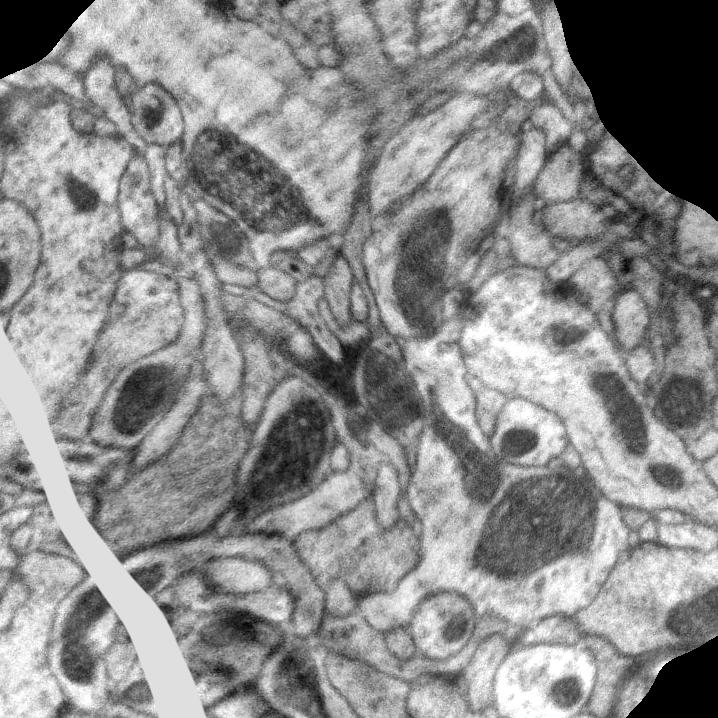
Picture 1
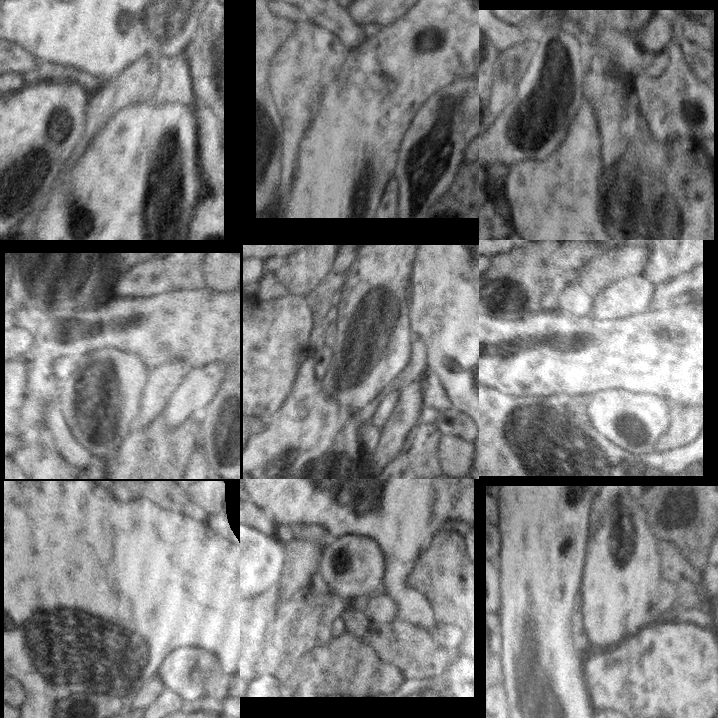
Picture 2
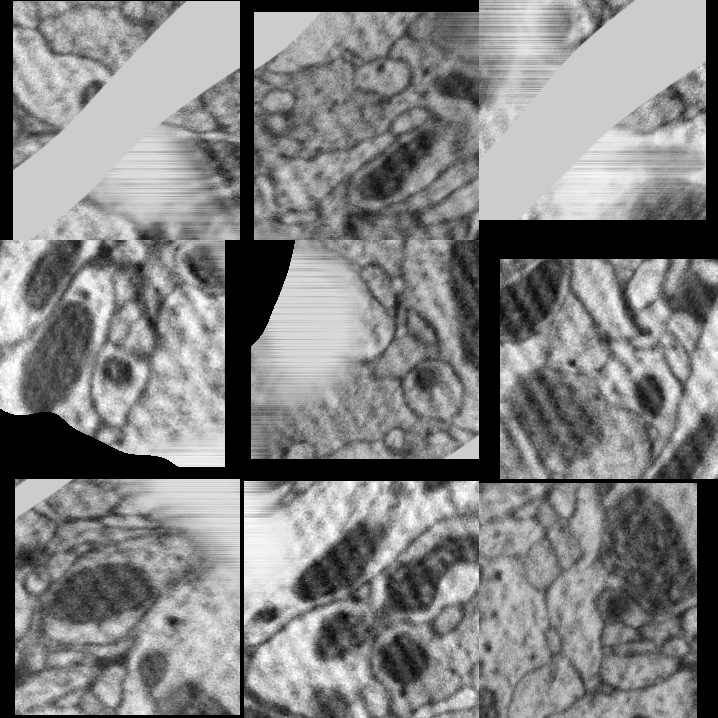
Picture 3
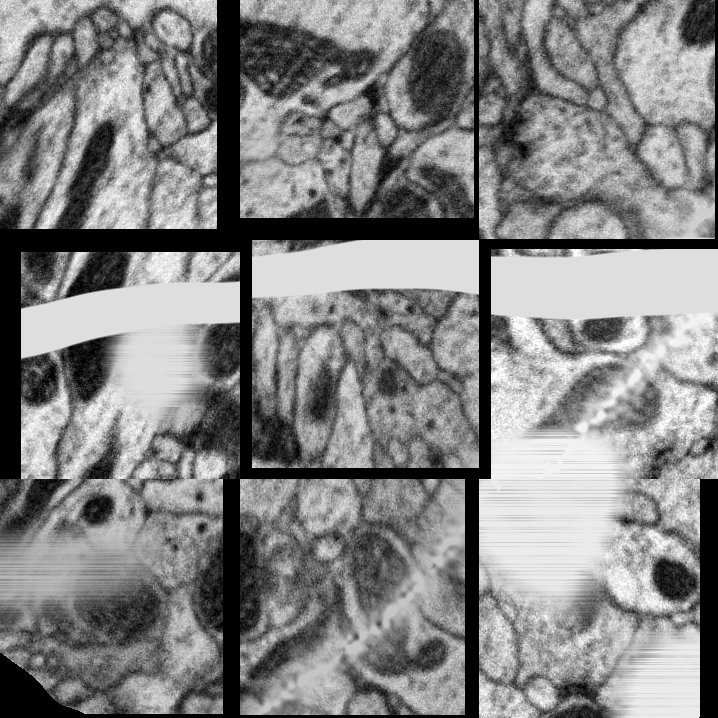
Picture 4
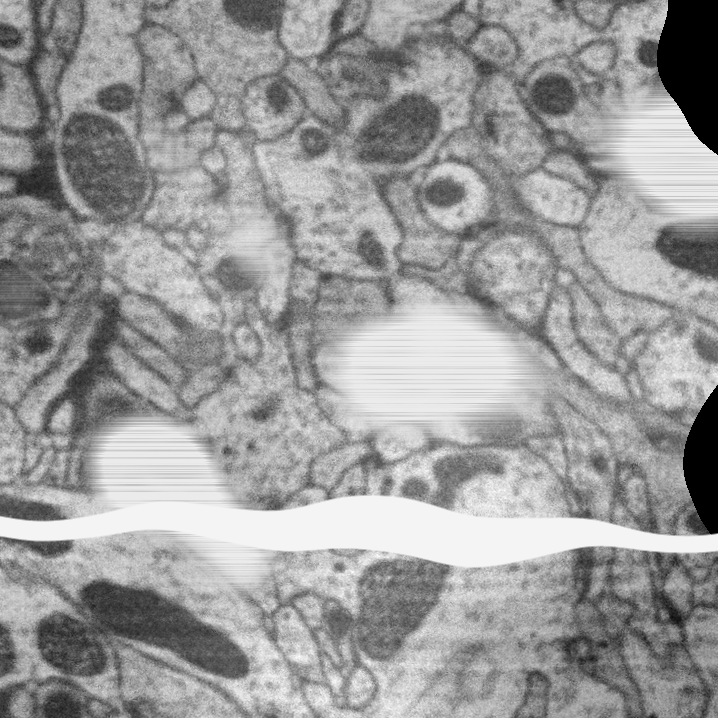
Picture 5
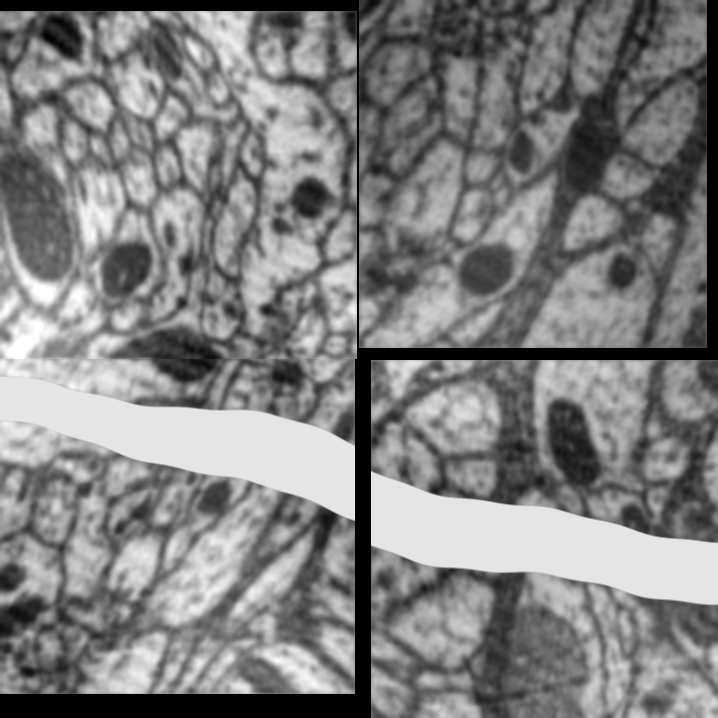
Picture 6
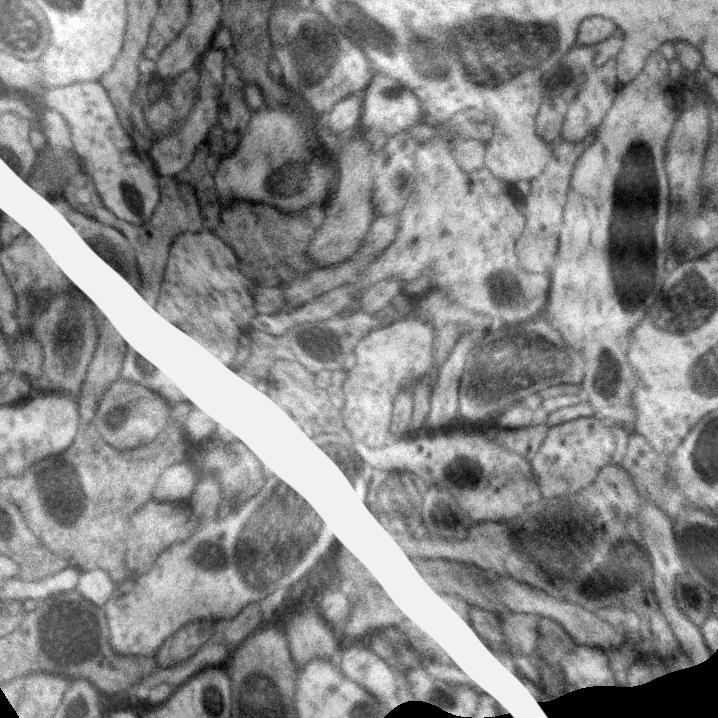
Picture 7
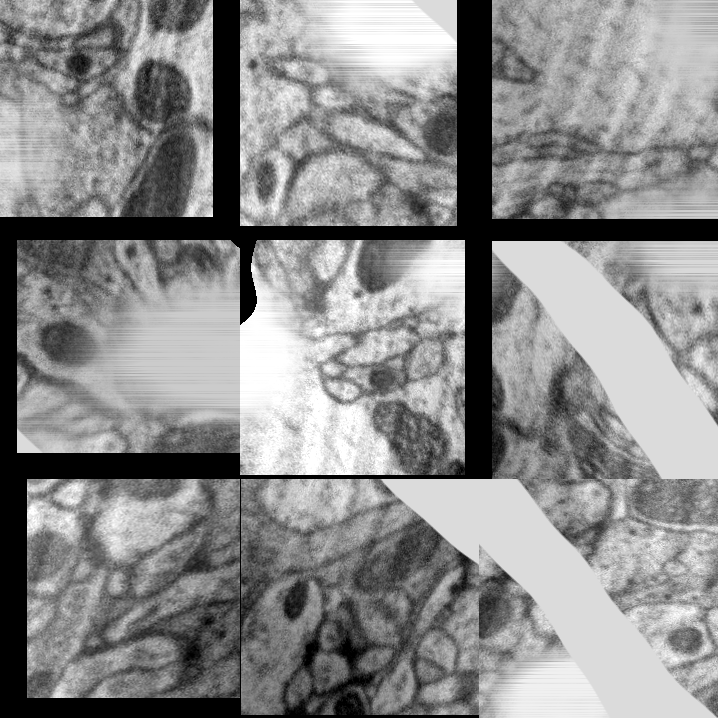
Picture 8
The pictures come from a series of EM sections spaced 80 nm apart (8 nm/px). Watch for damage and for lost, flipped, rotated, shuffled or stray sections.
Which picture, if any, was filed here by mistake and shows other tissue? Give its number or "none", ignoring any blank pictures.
6

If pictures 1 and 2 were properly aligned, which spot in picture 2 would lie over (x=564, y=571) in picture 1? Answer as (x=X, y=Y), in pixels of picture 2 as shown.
(x=504, y=468)

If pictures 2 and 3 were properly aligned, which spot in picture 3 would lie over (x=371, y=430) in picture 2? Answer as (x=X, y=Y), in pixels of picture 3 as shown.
(x=37, y=666)

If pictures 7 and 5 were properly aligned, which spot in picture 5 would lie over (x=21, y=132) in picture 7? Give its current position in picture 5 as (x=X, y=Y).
(x=570, y=130)

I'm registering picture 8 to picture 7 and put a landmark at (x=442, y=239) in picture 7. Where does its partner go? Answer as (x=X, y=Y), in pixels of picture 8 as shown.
(x=278, y=79)

